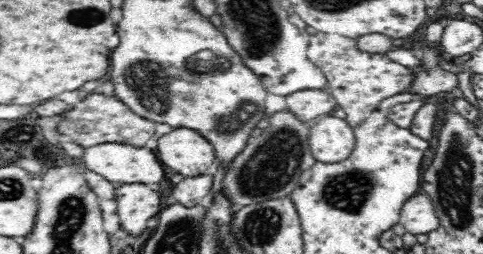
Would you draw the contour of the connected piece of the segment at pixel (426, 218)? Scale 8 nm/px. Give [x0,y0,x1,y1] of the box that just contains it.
[399,193,440,235]

